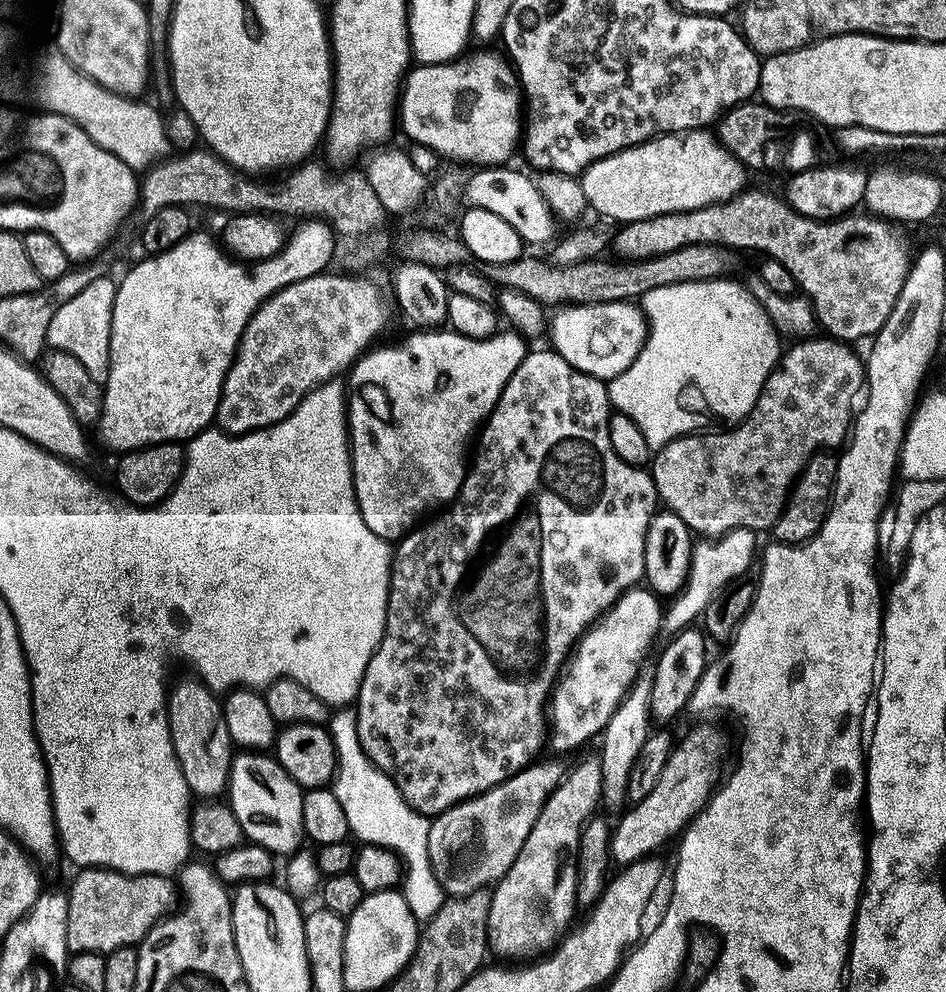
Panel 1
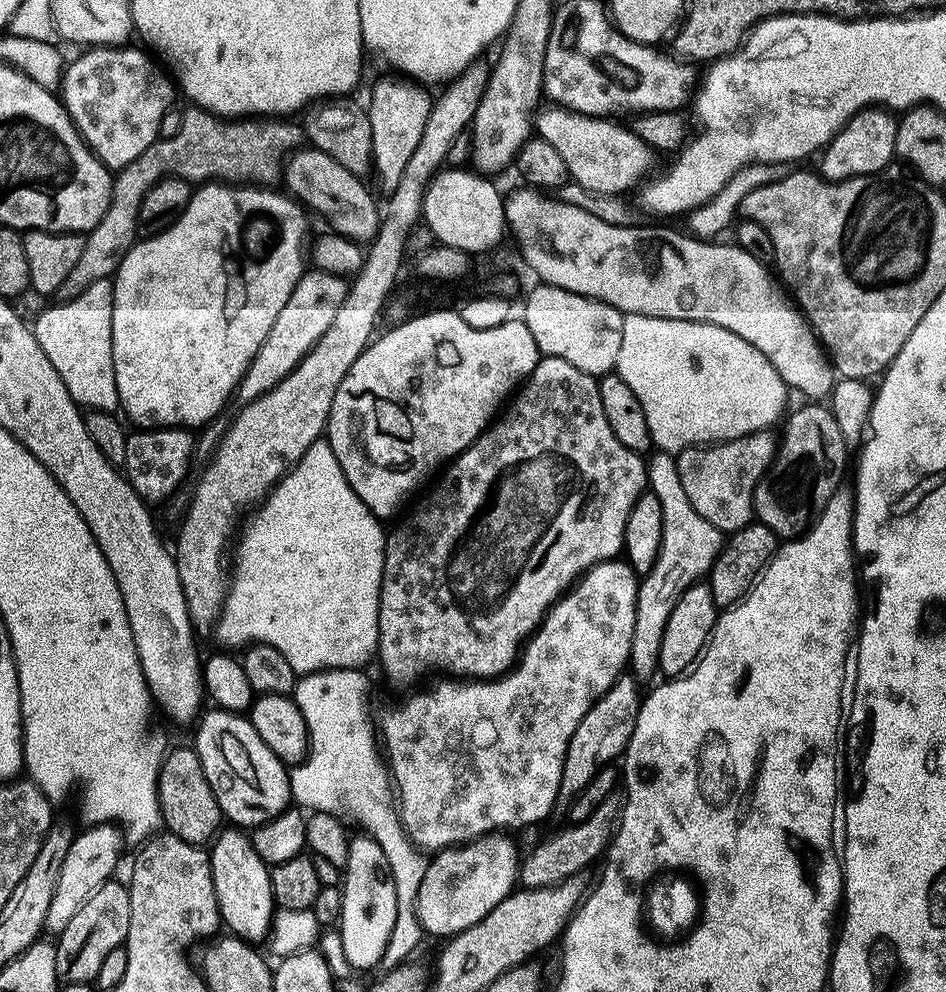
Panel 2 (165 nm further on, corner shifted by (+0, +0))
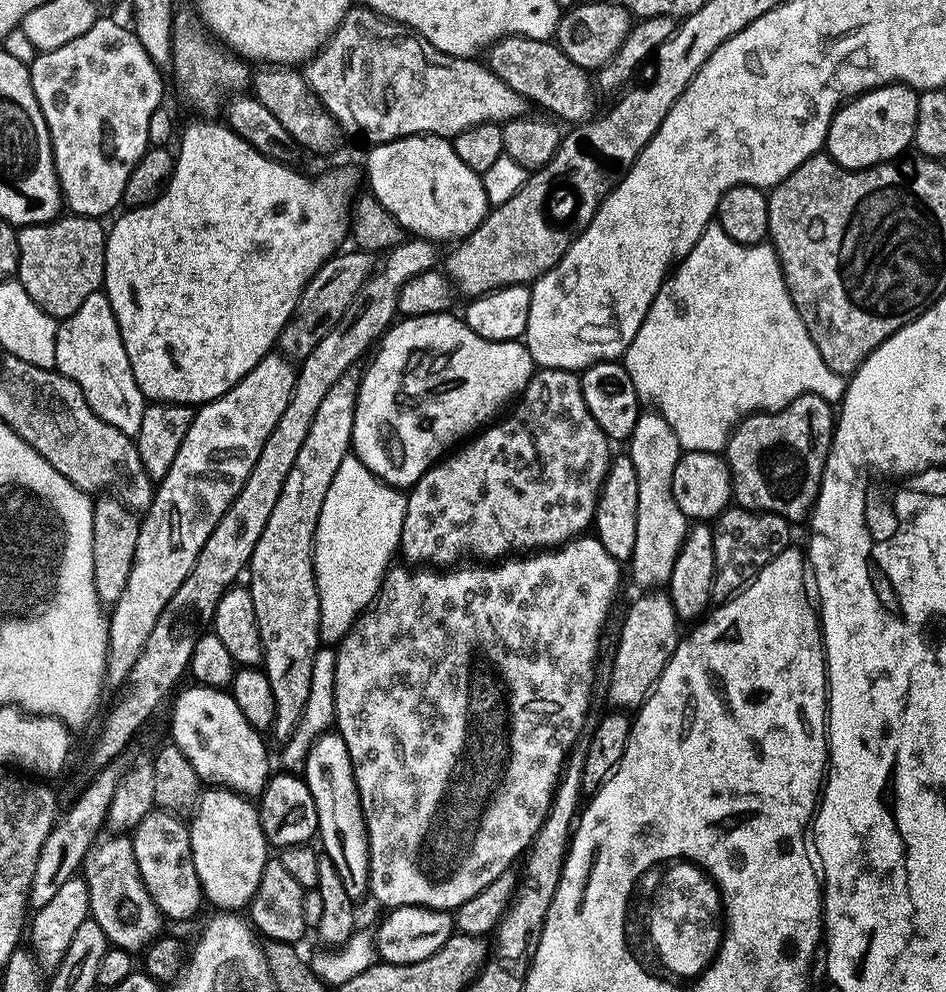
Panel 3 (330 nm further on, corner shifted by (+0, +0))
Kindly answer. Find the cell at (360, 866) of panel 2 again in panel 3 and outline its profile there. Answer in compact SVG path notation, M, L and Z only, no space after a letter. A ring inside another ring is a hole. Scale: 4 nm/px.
M329 730L318 737L302 769L302 779L308 784L318 810L318 840L324 843L323 855L329 856L342 874L342 886L353 898L367 897L372 883L370 842L368 827L364 821L362 802L358 794L358 782L354 778L354 762L350 758L350 746L339 731Z

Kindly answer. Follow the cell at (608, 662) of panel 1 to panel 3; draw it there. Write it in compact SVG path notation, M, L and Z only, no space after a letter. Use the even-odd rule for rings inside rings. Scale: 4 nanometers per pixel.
M595 538L571 540L559 550L541 550L528 559L508 558L495 566L472 562L469 568L464 567L448 571L416 570L413 576L407 572L407 567L393 567L380 587L375 604L357 620L350 634L340 641L336 652L334 724L346 746L350 746L354 778L358 782L358 794L368 827L372 863L370 896L385 904L388 910L459 910L463 904L470 902L470 898L482 894L486 886L509 871L512 863L516 859L519 861L531 849L533 840L546 822L568 757L585 735L584 723L592 708L592 687L596 684L596 663L600 660L600 639L612 616L616 595L620 592L622 572L622 565L610 558L610 554L606 554L606 546Z

